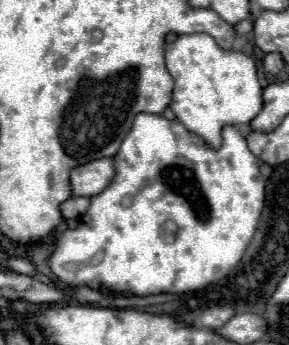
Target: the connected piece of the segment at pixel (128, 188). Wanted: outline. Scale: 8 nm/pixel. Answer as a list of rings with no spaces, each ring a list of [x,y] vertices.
[[[138,114],[126,140],[122,142],[118,154],[114,156],[116,160],[116,176],[110,182],[110,186],[92,196],[92,204],[88,208],[88,212],[80,218],[78,228],[74,230],[66,230],[54,244],[54,254],[50,258],[50,268],[52,272],[66,282],[68,286],[78,286],[78,284],[88,284],[92,288],[106,288],[112,292],[132,292],[134,296],[150,296],[150,294],[160,294],[160,292],[194,292],[200,288],[206,288],[208,284],[212,284],[216,280],[218,270],[232,270],[236,268],[236,264],[242,260],[262,214],[264,208],[264,178],[260,174],[258,168],[258,160],[254,158],[254,154],[248,150],[244,136],[234,128],[234,126],[226,126],[224,128],[224,142],[218,150],[212,150],[204,144],[202,138],[198,138],[196,134],[188,132],[178,120],[170,122],[164,116],[156,116],[156,114]]]

